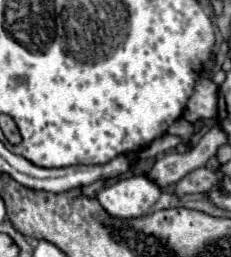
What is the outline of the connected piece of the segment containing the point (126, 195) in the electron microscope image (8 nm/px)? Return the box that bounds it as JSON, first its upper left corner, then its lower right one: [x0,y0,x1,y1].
[98,176,162,218]

